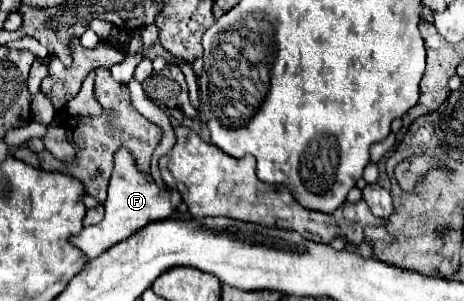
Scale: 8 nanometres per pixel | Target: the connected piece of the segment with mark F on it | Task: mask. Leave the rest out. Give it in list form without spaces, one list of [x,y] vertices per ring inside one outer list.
[[[117,150],[115,154],[115,170],[109,182],[109,196],[105,200],[105,218],[97,226],[85,226],[79,236],[73,236],[69,242],[77,246],[89,260],[101,256],[105,250],[115,246],[117,242],[129,238],[143,226],[169,218],[181,202],[181,194],[177,190],[159,190],[157,184],[149,178],[145,178],[135,166],[133,156],[129,150]]]

